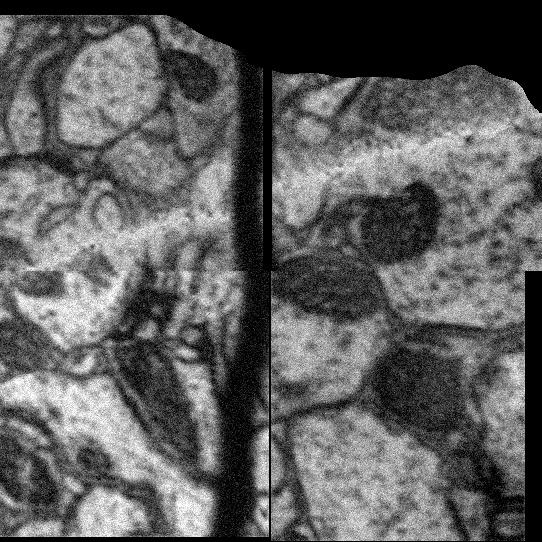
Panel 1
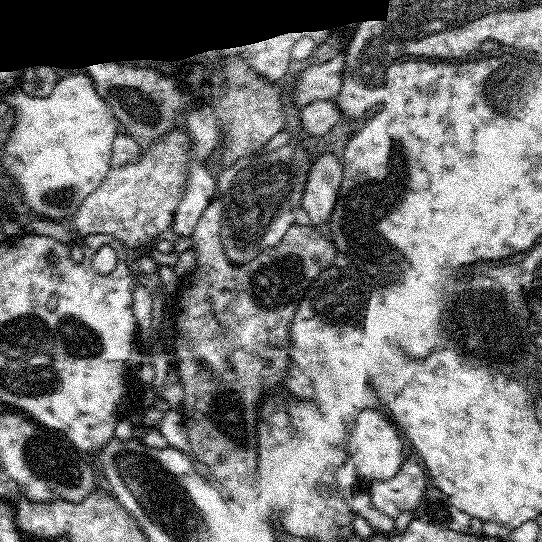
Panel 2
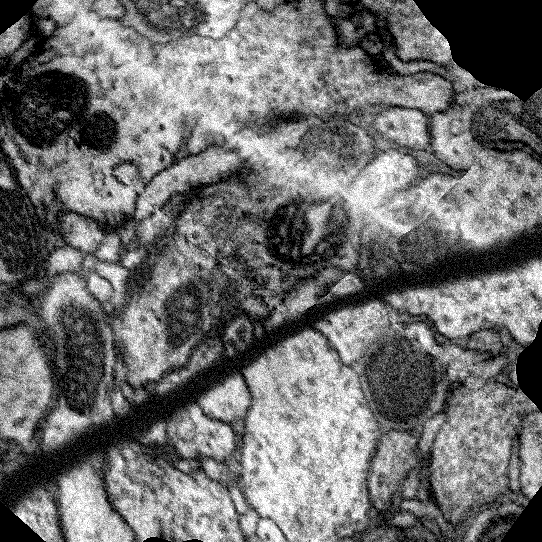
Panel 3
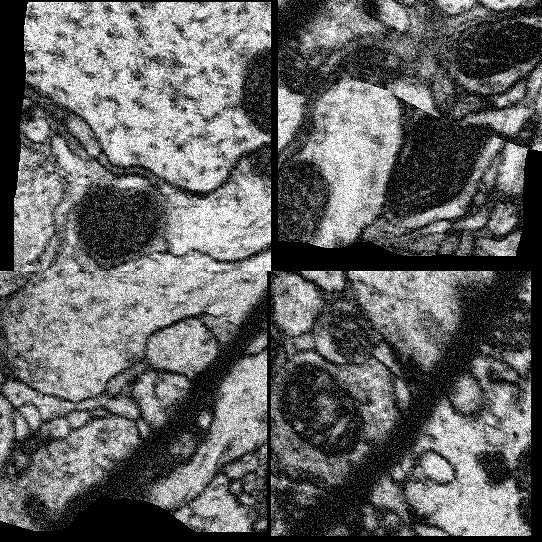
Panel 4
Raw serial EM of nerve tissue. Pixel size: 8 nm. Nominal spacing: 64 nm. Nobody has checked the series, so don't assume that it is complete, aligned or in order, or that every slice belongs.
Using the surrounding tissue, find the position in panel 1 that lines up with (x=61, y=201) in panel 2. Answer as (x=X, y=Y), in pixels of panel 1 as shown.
(x=81, y=139)

